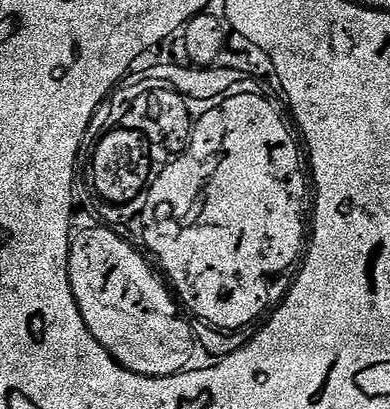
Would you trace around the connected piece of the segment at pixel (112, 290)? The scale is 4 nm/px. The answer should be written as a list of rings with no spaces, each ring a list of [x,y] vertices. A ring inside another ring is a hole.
[[[99,225],[83,235],[73,236],[70,284],[92,337],[104,345],[109,355],[132,373],[163,379],[170,367],[177,375],[180,369],[188,367],[195,338],[190,333],[189,322],[178,316],[179,304],[172,298],[167,284],[154,276],[155,268],[150,268],[144,260],[143,253],[130,246],[117,231]]]

